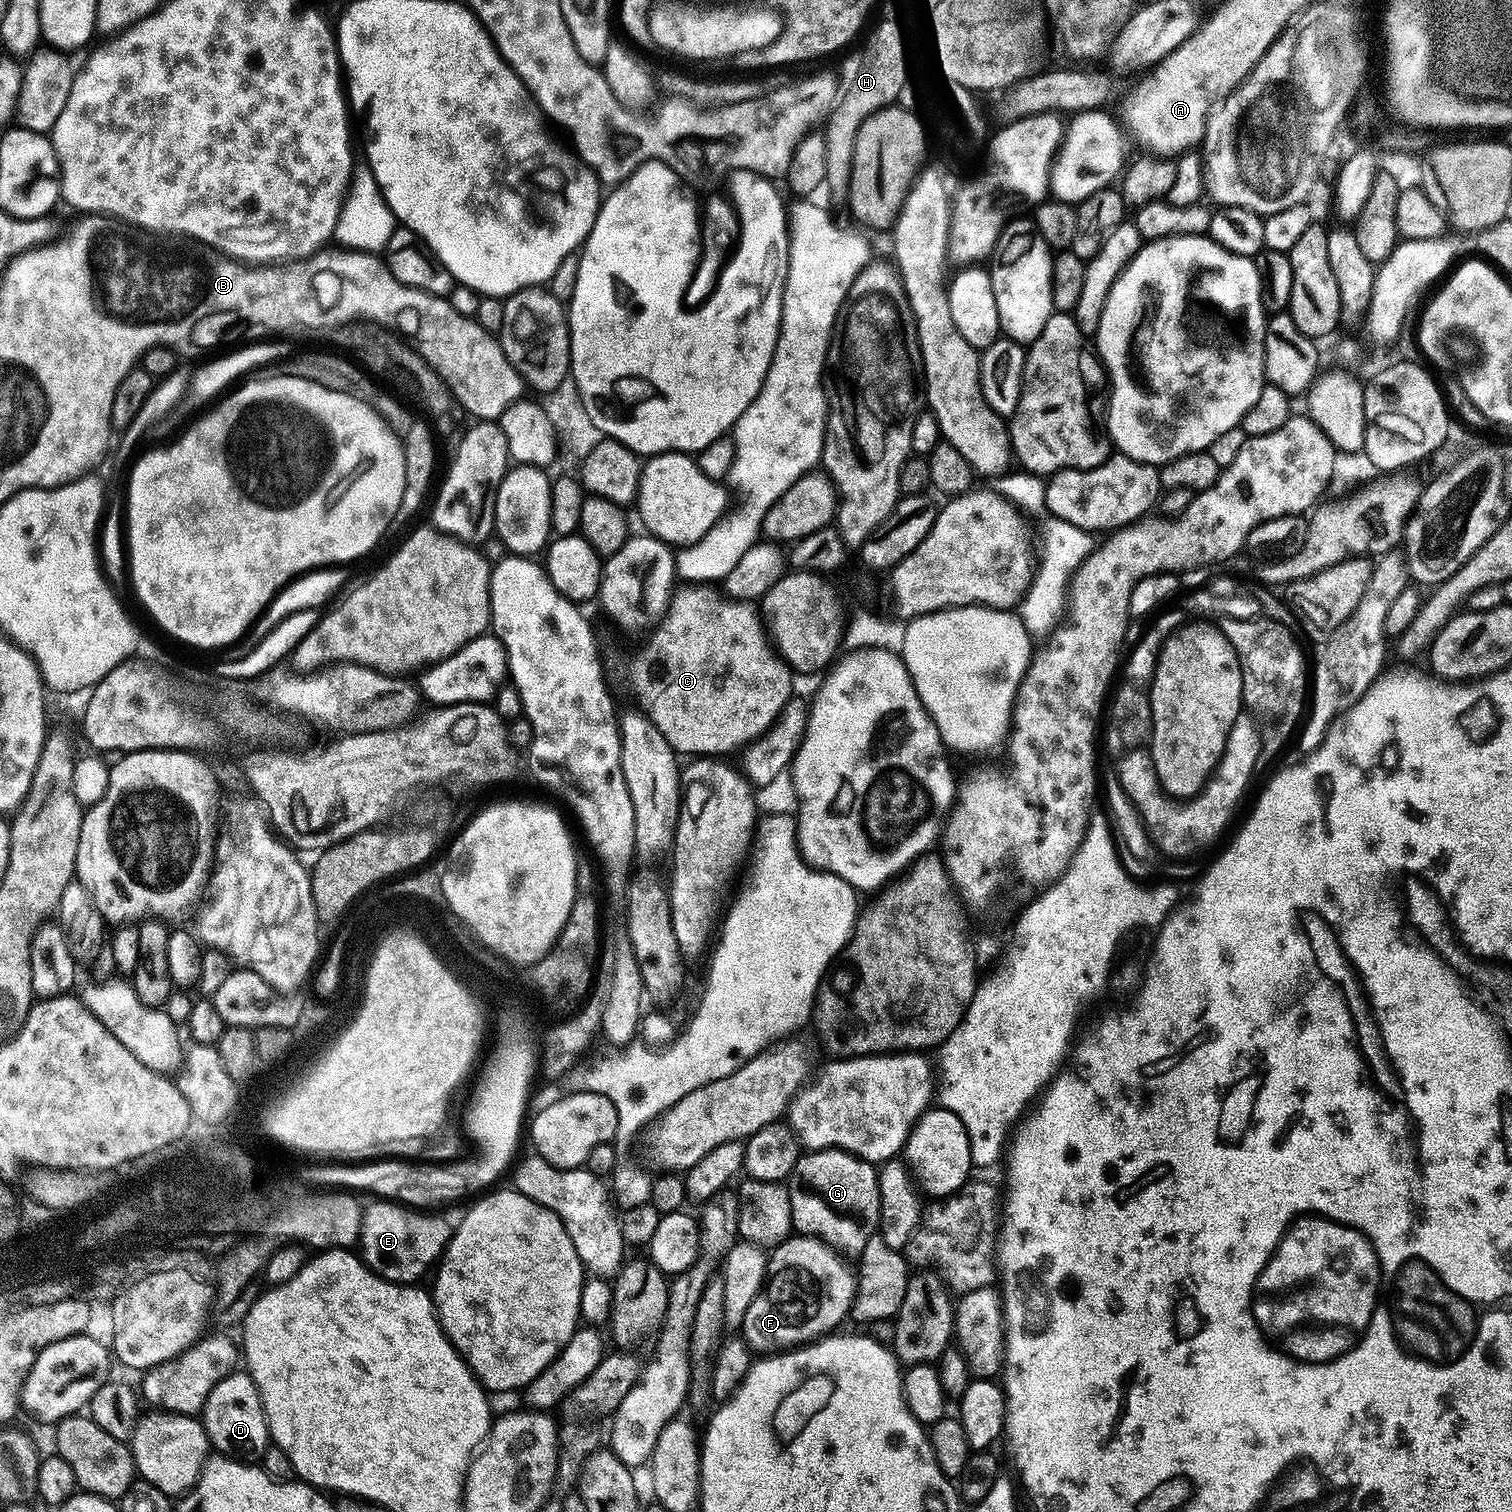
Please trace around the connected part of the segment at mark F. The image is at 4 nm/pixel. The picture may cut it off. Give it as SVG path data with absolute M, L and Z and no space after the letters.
M793 1234L771 1249L768 1256L768 1275L760 1293L750 1302L742 1325L742 1339L756 1354L775 1354L781 1350L799 1348L831 1333L845 1319L849 1319L852 1300L856 1296L856 1276L837 1253L813 1236Z

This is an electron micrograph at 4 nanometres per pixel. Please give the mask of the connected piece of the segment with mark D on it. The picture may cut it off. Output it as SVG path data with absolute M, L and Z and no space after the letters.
M234 1370L226 1378L222 1378L222 1382L214 1386L214 1390L210 1390L210 1398L206 1398L204 1403L202 1423L209 1445L217 1453L234 1460L259 1461L270 1446L262 1398L258 1394L258 1386L247 1371Z

